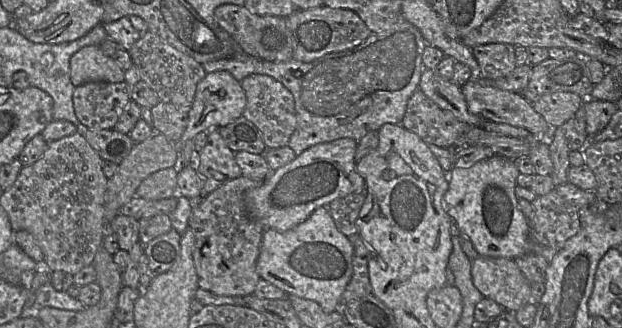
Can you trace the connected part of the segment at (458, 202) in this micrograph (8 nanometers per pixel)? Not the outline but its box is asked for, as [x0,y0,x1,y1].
[442,155,530,259]

